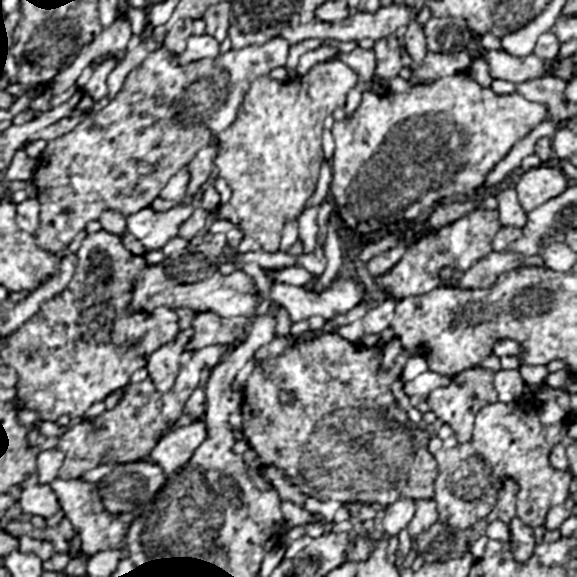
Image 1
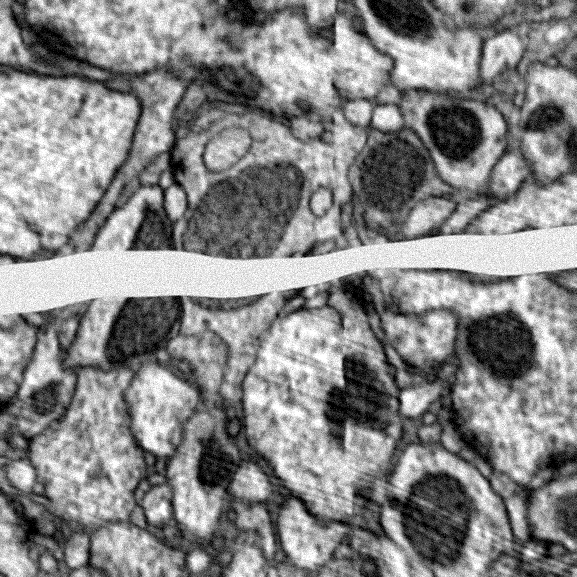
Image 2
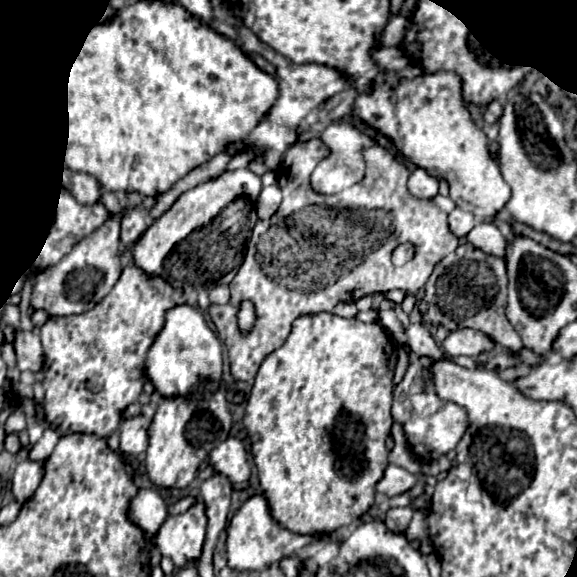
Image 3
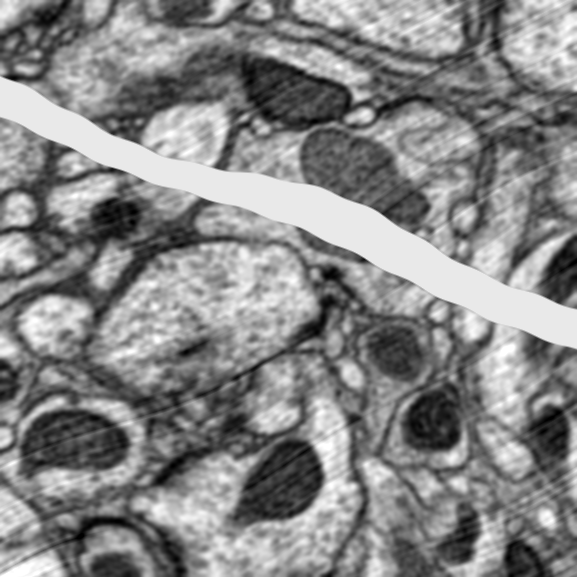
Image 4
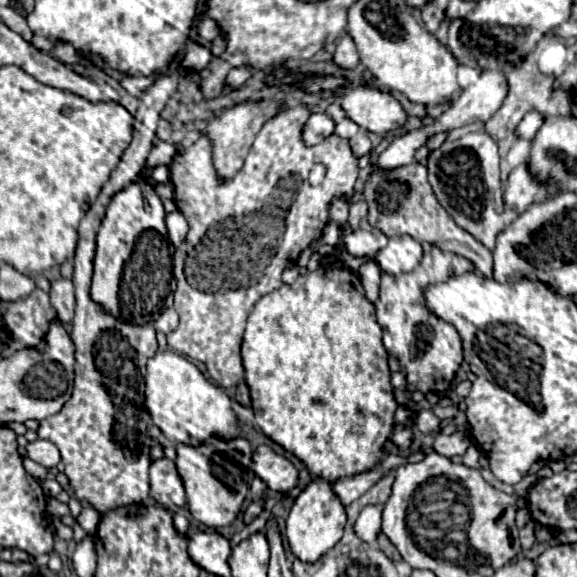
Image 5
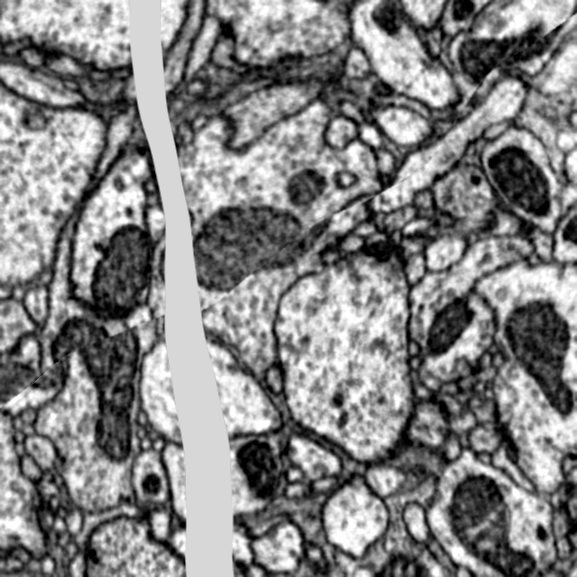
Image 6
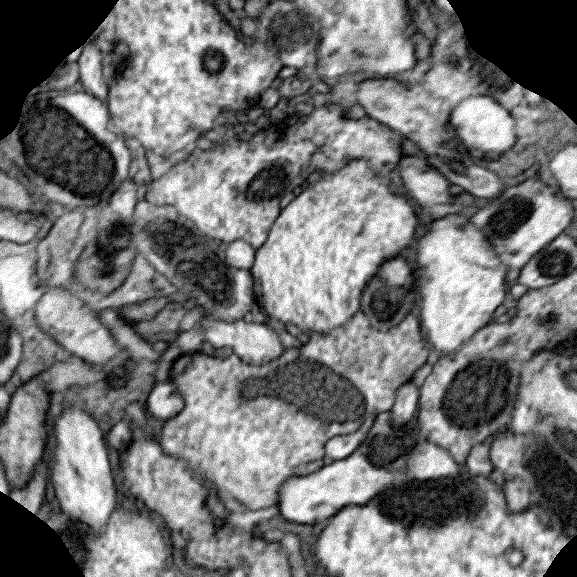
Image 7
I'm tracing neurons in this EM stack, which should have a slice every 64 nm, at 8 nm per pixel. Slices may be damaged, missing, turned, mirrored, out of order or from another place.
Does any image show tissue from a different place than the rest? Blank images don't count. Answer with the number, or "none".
1

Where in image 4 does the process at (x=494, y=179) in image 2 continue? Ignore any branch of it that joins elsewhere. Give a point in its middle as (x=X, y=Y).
(x=427, y=487)

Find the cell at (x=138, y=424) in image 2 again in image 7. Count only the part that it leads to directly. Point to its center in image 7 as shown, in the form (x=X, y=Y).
(x=462, y=275)

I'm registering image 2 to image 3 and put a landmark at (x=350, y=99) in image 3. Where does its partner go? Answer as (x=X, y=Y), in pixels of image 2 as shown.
(x=207, y=80)

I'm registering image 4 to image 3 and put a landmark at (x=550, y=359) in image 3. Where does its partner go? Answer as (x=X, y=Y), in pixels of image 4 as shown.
(x=390, y=461)

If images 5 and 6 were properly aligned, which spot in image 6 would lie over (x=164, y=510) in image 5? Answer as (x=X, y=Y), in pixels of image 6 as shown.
(x=147, y=503)

